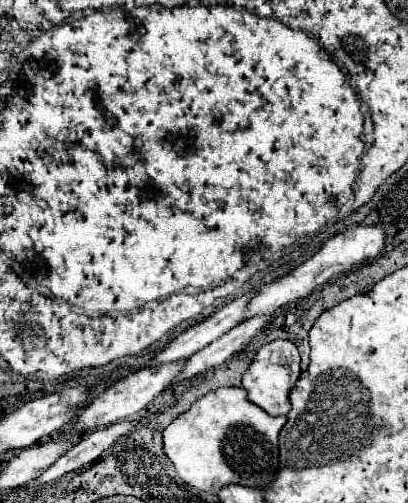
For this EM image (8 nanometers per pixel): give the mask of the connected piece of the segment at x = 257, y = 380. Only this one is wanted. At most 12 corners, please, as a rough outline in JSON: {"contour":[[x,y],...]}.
{"contour":[[275,340],[243,374],[247,398],[271,416],[289,414],[301,376],[297,346]]}

